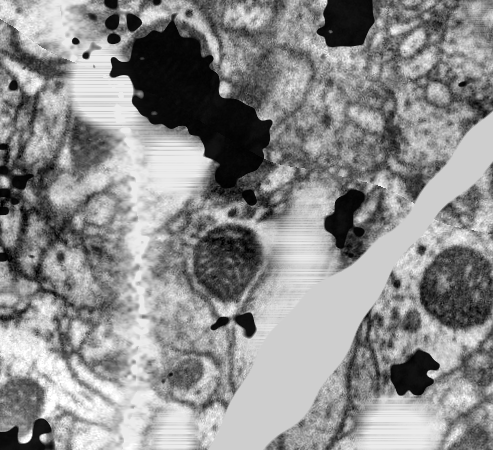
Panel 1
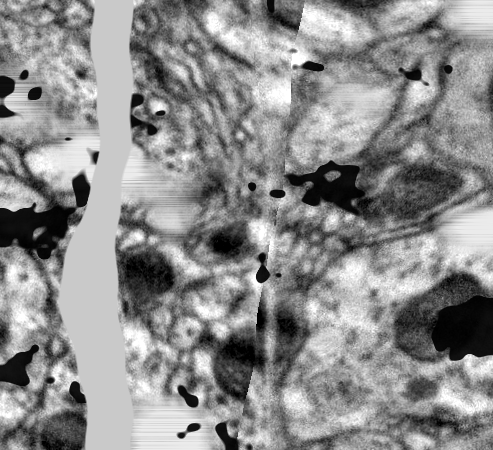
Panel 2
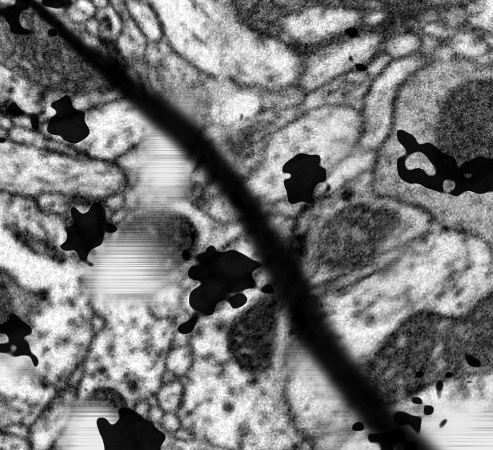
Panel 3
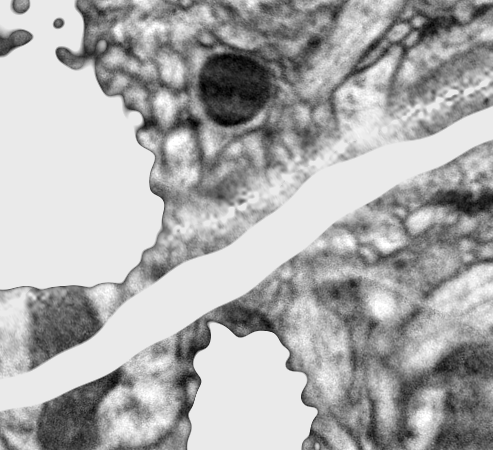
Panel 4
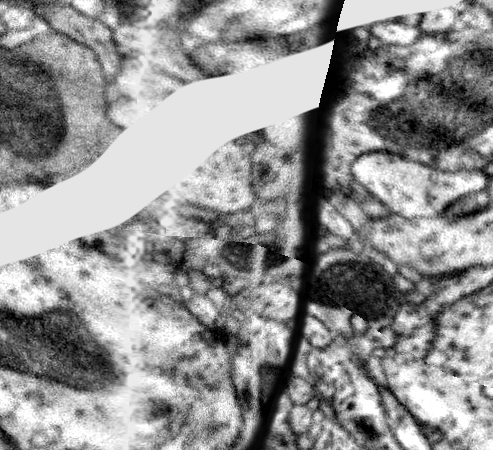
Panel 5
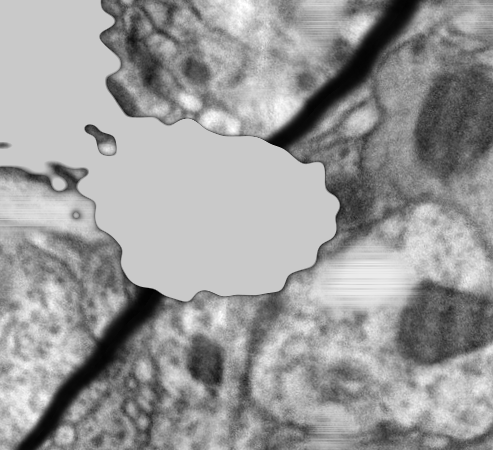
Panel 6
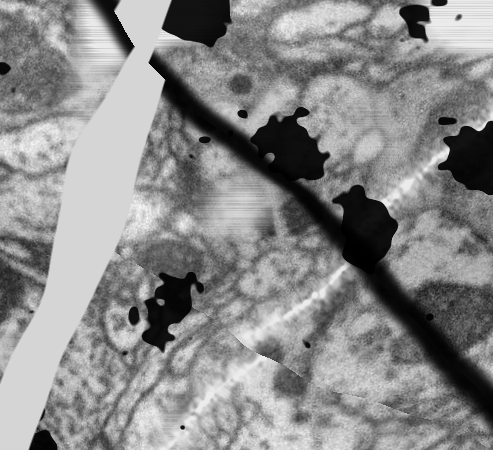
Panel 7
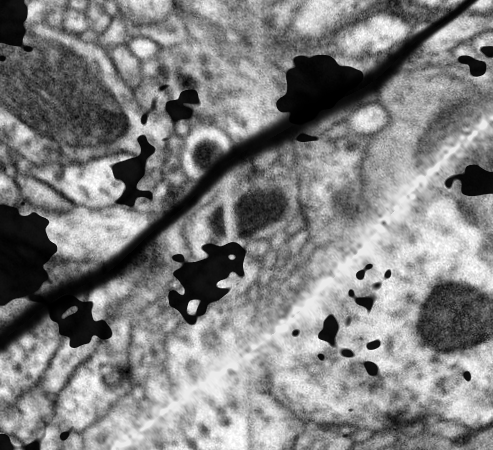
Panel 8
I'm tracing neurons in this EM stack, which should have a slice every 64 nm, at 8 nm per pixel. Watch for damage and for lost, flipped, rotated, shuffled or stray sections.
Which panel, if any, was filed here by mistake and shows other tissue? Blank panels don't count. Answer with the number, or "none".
1

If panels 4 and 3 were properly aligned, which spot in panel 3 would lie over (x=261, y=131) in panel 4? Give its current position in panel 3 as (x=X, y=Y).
(x=190, y=197)

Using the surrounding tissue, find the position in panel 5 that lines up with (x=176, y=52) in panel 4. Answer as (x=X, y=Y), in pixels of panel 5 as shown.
(x=328, y=331)

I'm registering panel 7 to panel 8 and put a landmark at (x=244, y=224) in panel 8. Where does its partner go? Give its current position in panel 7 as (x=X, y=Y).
(x=294, y=224)

